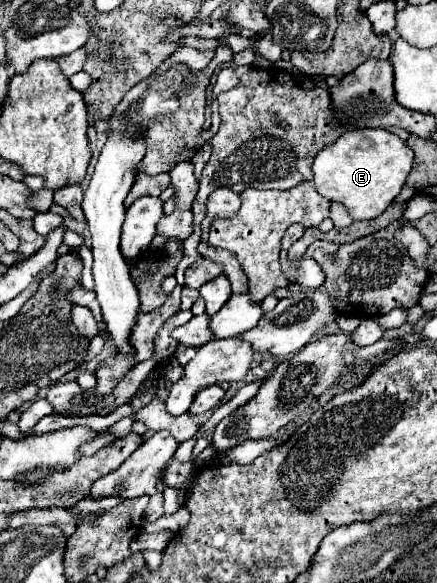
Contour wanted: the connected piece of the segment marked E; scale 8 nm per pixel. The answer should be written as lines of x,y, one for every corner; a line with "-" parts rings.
351,129
345,131
335,143
329,143
315,155
313,181
323,197
327,197
329,201
343,203
355,221
365,221
379,217
391,205
391,201
401,193
407,175
411,171
411,165
413,165
413,151
397,135
389,133
387,129

